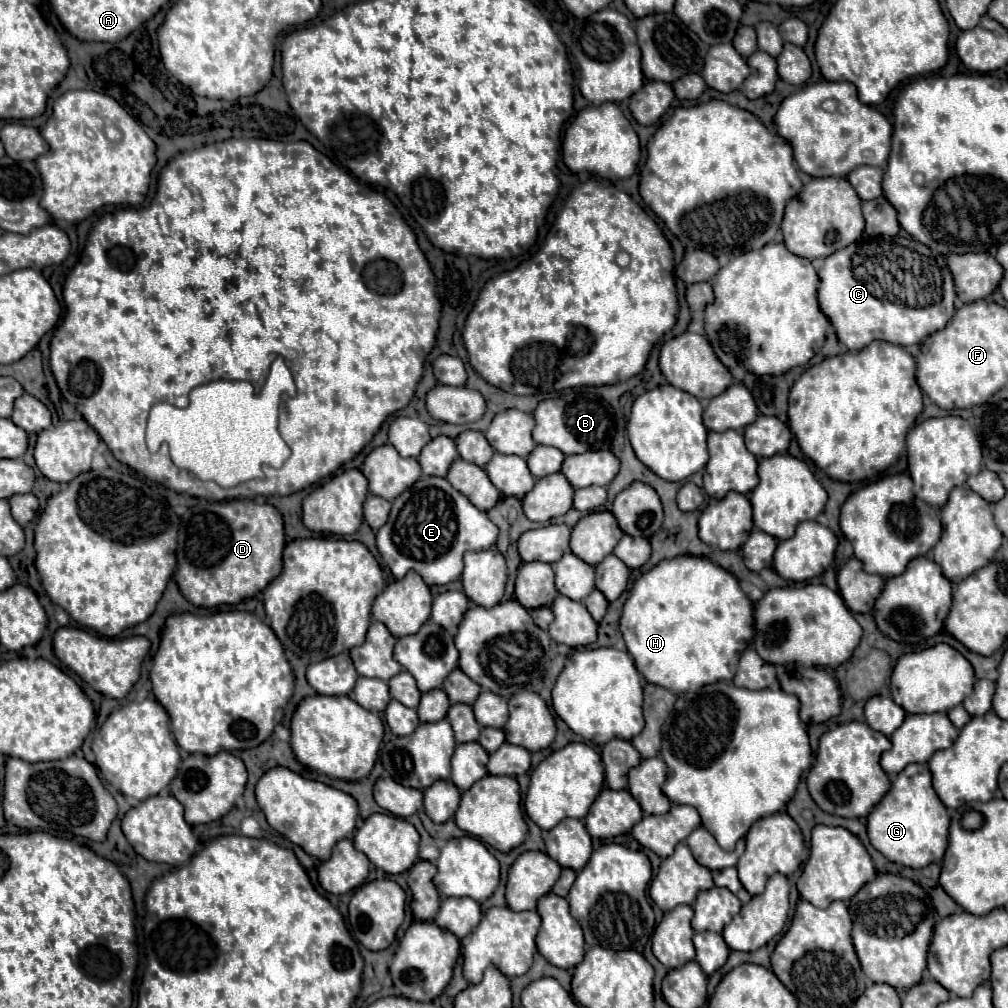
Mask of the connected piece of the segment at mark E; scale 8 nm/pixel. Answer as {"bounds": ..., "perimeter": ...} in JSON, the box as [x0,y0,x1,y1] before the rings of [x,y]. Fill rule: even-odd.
{"bounds":[376,477,498,585],"perimeter":[[[420,477],[410,489],[406,489],[400,497],[394,499],[388,521],[376,533],[376,545],[380,557],[392,571],[396,579],[402,579],[408,571],[416,571],[422,575],[426,585],[446,585],[456,581],[462,573],[462,555],[466,551],[484,551],[494,545],[498,537],[498,527],[488,519],[488,515],[476,509],[462,493],[458,493],[444,477]]]}

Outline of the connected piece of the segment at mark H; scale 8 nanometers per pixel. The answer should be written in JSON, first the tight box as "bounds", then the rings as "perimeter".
{"bounds":[620,555,754,694],"perimeter":[[[680,555],[660,561],[654,569],[644,573],[630,589],[624,603],[620,631],[638,673],[658,687],[681,694],[698,691],[706,683],[732,681],[738,669],[738,657],[754,637],[752,603],[740,589],[738,579],[726,569],[714,565],[708,559],[696,559],[692,555]]]}

